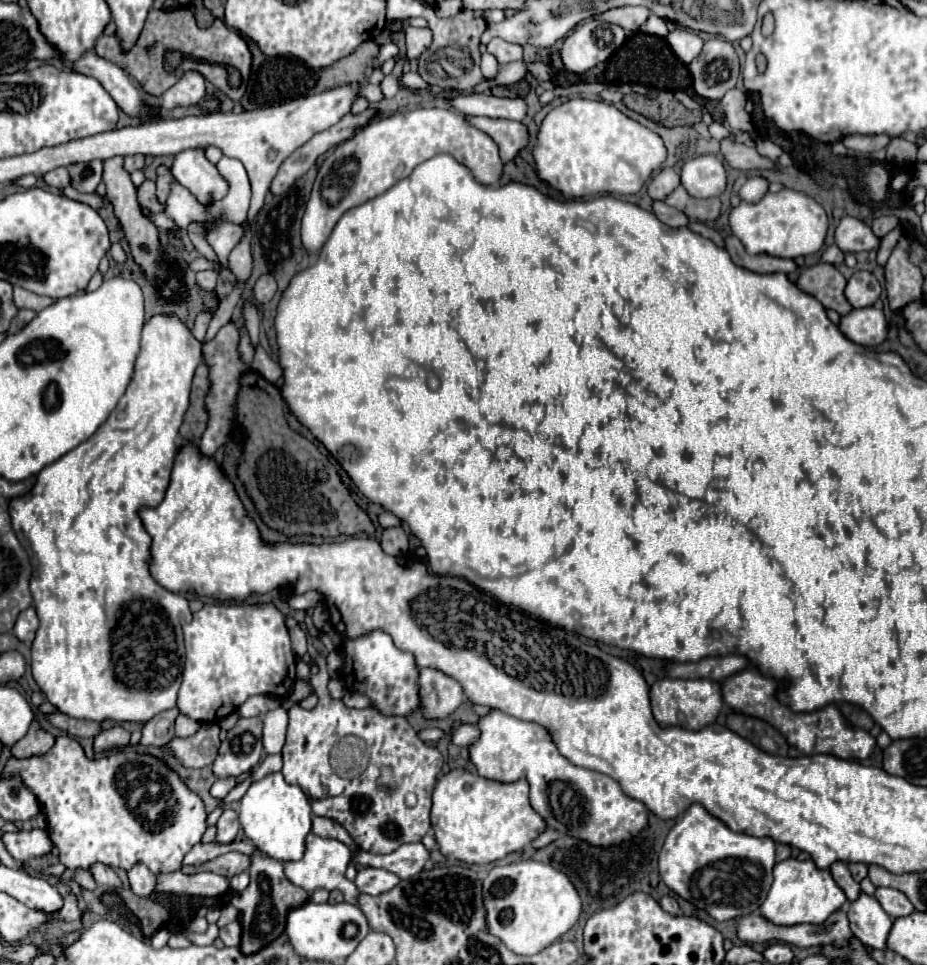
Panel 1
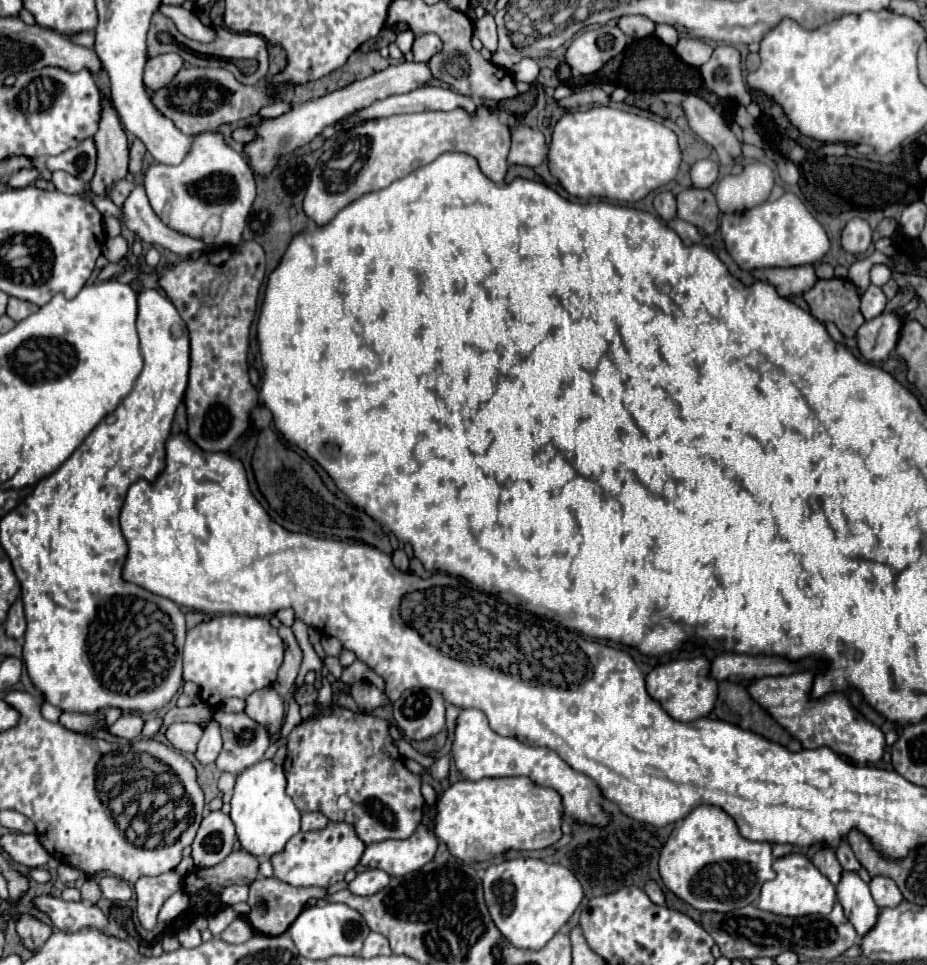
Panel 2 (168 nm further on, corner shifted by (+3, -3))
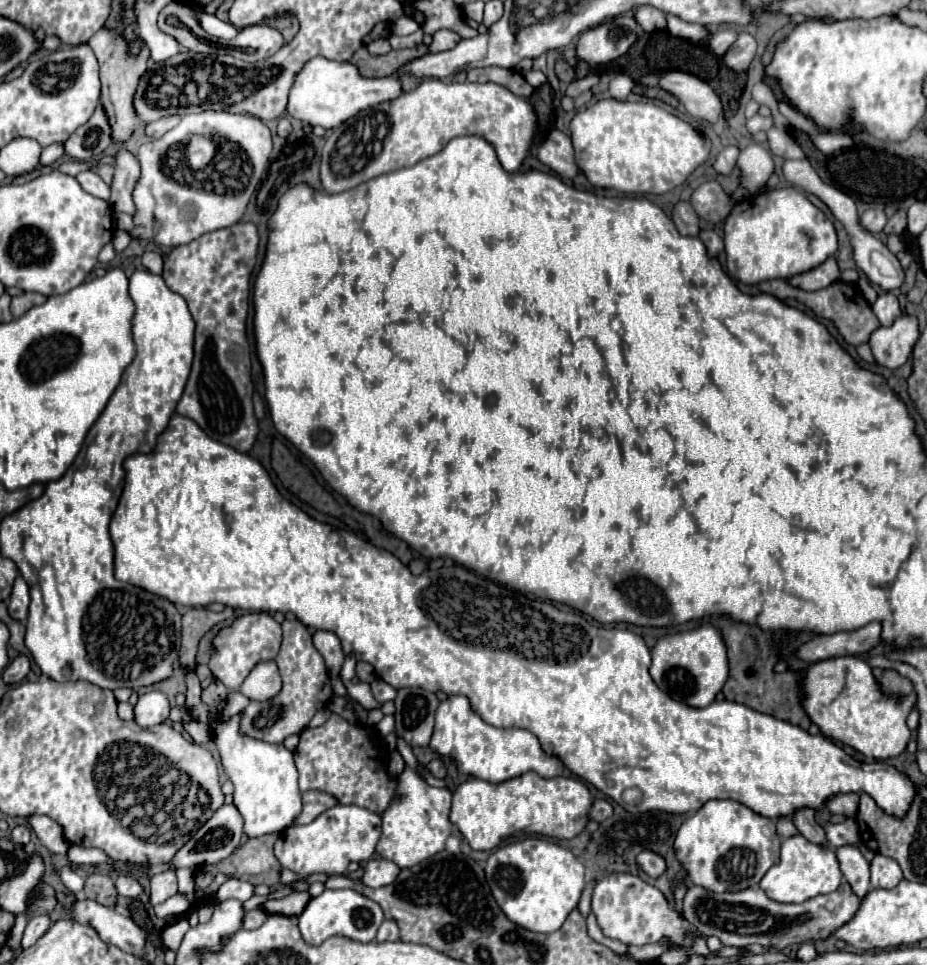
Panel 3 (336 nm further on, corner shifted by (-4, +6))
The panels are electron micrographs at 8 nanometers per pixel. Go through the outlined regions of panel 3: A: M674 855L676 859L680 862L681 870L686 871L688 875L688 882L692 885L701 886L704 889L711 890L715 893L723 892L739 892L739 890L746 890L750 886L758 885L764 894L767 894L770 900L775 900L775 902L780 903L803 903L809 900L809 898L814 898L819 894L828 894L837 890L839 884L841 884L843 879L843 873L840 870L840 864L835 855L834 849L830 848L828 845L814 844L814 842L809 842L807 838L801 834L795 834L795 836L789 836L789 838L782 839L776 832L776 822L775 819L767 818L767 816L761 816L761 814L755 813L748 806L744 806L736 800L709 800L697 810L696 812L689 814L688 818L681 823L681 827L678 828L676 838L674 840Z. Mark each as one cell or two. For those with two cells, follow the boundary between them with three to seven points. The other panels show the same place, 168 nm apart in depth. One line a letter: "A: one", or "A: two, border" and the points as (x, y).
A: two, border (782, 839), (779, 846), (778, 861), (762, 876), (758, 885)

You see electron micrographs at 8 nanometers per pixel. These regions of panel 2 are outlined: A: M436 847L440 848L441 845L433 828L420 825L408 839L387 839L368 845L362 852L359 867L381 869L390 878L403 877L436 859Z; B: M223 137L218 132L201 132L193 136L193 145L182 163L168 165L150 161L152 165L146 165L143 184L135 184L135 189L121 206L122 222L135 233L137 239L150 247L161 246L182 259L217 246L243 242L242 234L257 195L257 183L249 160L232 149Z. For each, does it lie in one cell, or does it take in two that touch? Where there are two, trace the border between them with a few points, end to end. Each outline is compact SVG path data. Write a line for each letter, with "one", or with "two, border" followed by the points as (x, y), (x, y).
A: one
B: two, border (143, 184), (149, 205), (167, 226), (191, 237), (198, 237), (214, 246)

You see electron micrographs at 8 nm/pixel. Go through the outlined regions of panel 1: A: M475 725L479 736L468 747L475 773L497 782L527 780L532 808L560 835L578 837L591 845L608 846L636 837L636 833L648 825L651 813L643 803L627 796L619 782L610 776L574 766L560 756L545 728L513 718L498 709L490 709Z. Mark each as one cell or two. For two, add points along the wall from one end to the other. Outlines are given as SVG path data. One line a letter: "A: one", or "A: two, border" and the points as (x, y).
A: one

